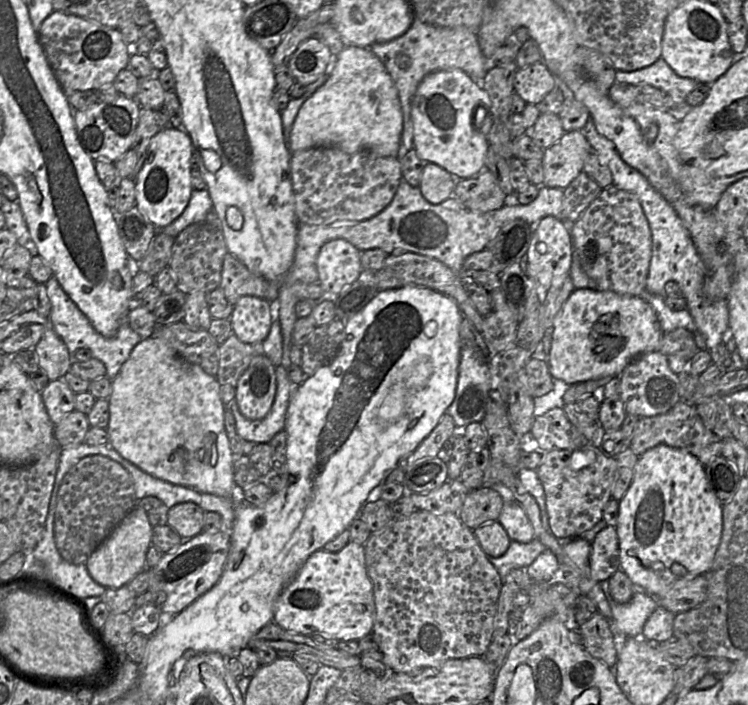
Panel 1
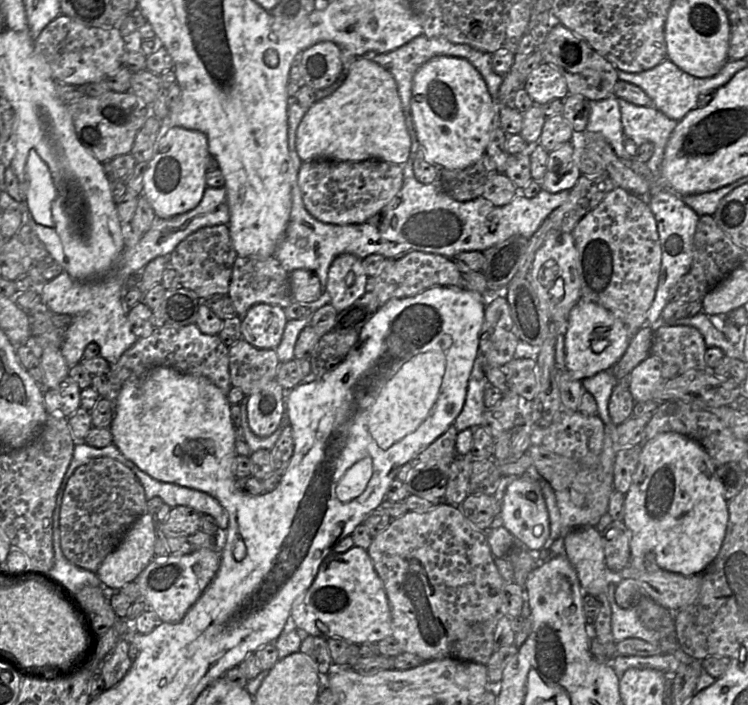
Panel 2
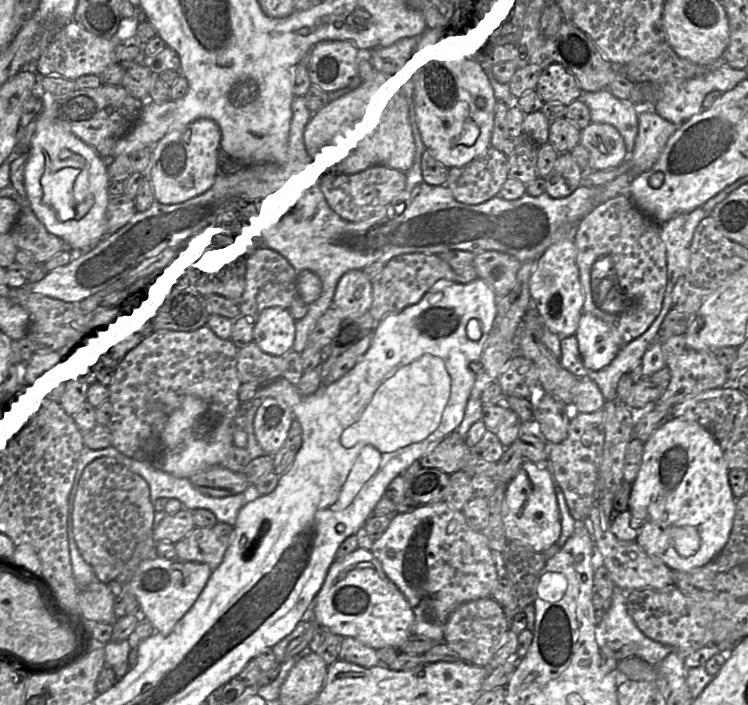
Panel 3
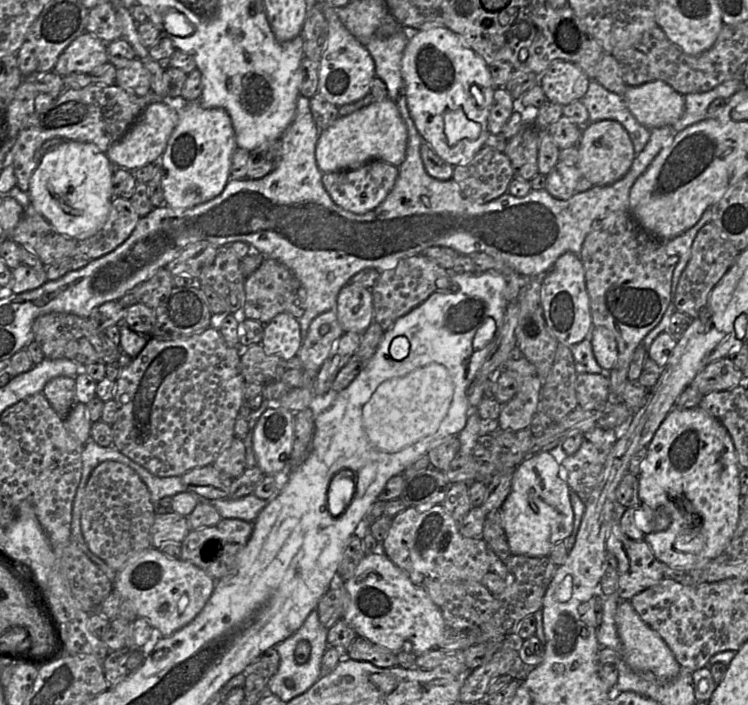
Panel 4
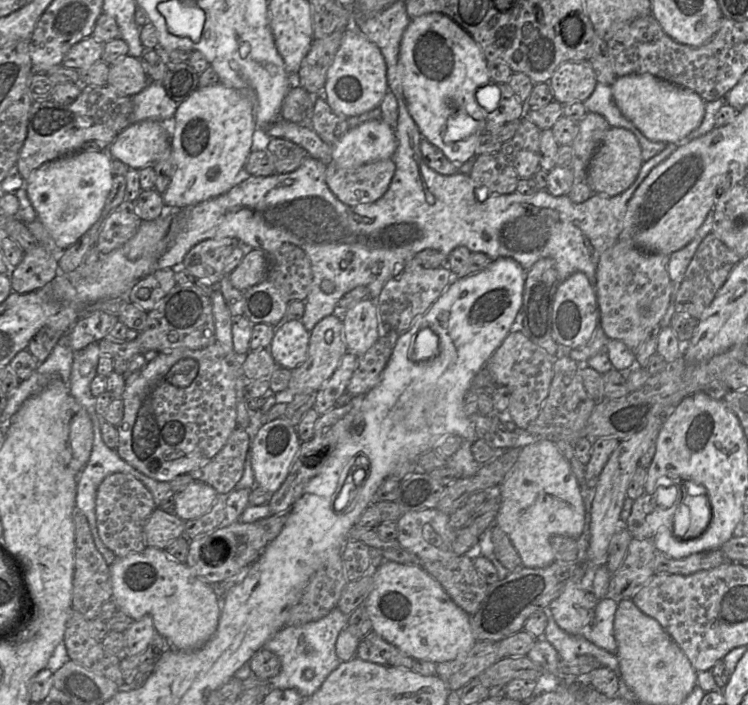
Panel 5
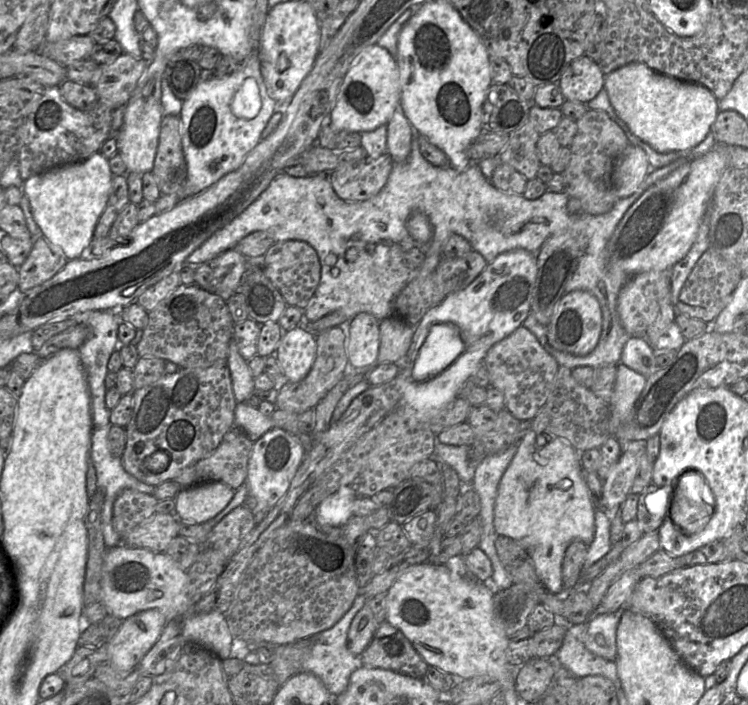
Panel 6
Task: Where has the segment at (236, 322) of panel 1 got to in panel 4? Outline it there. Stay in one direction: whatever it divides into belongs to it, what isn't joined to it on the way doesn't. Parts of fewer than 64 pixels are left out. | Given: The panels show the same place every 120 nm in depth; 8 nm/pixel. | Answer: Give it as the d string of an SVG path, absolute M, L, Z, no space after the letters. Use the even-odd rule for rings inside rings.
M287 312L276 315L264 325L264 335L260 344L265 352L288 361L298 356L302 346L299 320Z

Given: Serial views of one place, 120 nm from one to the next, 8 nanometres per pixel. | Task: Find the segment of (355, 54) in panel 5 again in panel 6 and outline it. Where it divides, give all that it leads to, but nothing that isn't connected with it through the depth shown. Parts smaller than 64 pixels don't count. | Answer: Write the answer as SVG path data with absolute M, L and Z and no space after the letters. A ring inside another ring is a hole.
M375 44L367 48L346 73L330 113L331 126L358 133L373 131L387 125L398 106L401 106L401 92L396 57Z

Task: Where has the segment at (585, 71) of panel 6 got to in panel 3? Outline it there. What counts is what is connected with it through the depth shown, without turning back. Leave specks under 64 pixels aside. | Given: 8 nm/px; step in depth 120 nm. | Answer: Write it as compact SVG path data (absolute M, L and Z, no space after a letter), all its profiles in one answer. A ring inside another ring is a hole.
M551 63L541 70L535 90L544 102L565 106L579 99L582 93L575 77L558 63Z

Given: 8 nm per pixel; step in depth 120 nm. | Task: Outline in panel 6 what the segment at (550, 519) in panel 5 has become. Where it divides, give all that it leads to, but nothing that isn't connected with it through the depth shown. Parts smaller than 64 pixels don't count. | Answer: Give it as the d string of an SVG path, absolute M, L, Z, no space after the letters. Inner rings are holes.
M528 431L518 443L517 452L505 471L494 505L494 527L498 535L522 545L530 554L539 581L553 594L563 590L562 563L567 547L575 540L589 545L595 534L595 510L582 476L579 452L565 439Z

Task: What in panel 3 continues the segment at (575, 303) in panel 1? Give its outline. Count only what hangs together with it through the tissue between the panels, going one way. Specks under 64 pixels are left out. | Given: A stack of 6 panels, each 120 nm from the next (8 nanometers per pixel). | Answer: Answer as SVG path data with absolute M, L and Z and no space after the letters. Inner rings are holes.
M587 312L581 315L575 336L584 365L592 371L610 365L624 346L613 326Z

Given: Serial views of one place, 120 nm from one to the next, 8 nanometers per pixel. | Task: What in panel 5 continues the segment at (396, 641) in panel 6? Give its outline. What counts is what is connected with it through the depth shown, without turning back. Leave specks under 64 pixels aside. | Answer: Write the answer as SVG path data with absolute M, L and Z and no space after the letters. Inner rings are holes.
M370 631L361 638L356 657L362 660L412 670L414 658L406 655L376 632Z

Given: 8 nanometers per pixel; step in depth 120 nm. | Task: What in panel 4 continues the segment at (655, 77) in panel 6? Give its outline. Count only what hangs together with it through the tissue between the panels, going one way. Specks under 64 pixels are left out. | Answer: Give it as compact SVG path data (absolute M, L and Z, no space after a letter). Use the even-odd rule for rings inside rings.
M661 80L628 86L621 96L632 115L648 129L671 126L684 113L684 96Z

